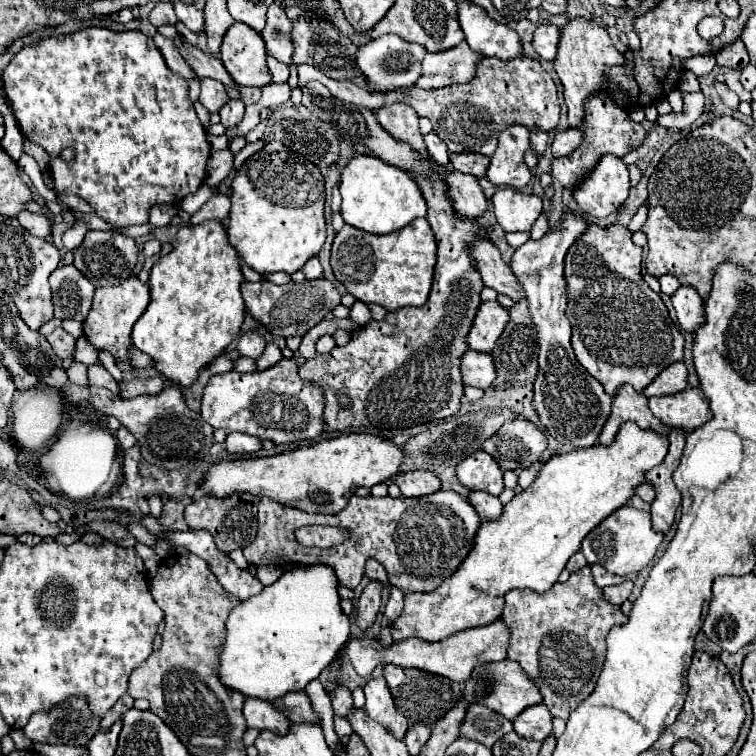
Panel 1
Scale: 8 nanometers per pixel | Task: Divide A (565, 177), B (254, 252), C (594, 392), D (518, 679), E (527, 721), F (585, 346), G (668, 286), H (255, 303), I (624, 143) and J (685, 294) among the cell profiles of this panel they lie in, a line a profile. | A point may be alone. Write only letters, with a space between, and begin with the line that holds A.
A I
B
C
D
E
F
G
H
J

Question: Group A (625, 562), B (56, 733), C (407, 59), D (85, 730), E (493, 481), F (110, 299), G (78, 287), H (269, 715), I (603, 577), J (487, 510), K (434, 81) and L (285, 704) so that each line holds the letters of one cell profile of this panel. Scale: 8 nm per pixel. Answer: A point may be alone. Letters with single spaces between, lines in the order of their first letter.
A
B D
C
E
F
G
H
I
J
K
L

